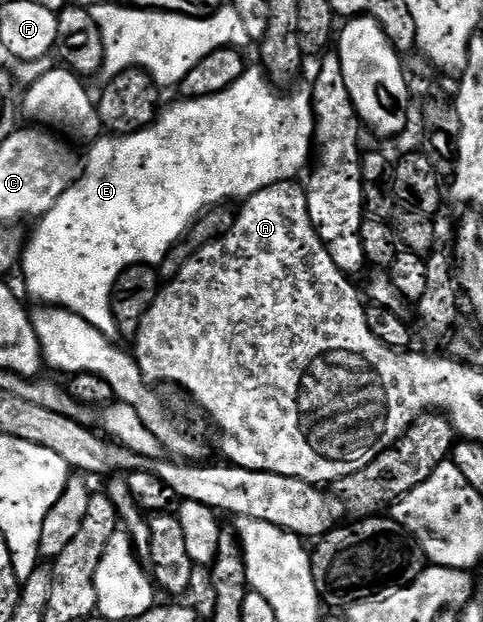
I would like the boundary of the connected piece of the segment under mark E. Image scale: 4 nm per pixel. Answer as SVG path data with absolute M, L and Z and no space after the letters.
M260 67L246 68L245 74L231 87L219 91L219 95L210 97L195 97L192 99L178 100L178 105L173 105L169 110L158 116L153 124L146 129L139 130L138 133L123 133L120 135L102 135L88 146L89 161L84 162L81 177L66 191L55 203L55 207L50 213L40 218L37 230L33 233L33 238L27 241L23 252L19 258L19 270L25 276L25 289L42 306L56 305L62 309L70 309L75 315L87 319L91 327L95 327L103 335L111 339L118 336L115 315L113 314L113 288L119 279L119 275L127 267L132 265L152 265L160 266L162 259L171 251L171 247L176 241L182 240L194 221L201 216L206 207L221 207L224 201L244 202L245 198L263 191L263 187L271 187L280 181L294 180L297 172L308 166L311 161L311 154L315 149L315 138L313 136L313 95L308 88L301 89L298 93L285 93L289 91L278 91L265 76L264 69Z

